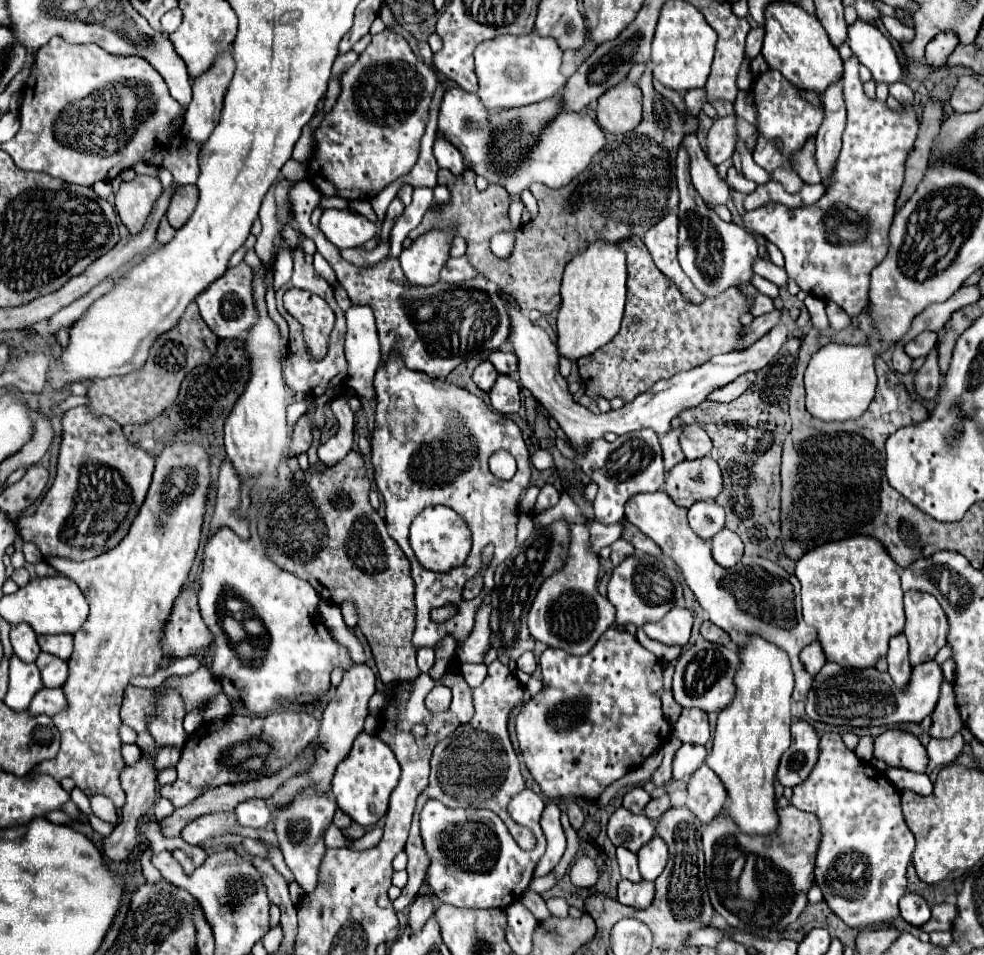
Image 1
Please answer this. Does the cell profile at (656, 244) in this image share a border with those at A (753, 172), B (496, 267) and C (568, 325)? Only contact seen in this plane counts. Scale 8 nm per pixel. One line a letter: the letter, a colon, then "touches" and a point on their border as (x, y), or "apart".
A: apart
B: touches (658, 222)
C: apart

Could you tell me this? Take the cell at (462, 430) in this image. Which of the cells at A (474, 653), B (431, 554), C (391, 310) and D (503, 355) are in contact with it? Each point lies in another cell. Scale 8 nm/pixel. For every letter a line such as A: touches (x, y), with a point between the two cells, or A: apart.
A: touches (473, 624)
B: touches (462, 521)
C: touches (410, 368)
D: apart

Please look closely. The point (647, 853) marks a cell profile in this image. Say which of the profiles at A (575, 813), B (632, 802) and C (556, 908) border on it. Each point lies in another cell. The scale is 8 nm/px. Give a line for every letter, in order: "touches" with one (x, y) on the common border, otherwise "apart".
A: apart
B: apart
C: apart

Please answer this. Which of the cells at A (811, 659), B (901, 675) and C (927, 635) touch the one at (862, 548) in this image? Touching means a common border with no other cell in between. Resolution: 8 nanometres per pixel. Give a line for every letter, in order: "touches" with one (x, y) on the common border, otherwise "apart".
A: touches (822, 649)
B: touches (889, 641)
C: touches (903, 611)

